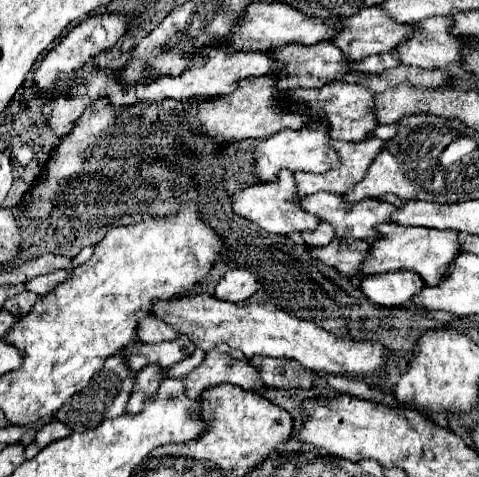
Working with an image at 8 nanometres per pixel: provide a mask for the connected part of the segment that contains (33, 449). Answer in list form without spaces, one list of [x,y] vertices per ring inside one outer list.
[[[53,420],[51,424],[45,424],[45,426],[37,432],[35,440],[25,448],[25,458],[27,458],[27,460],[33,458],[41,448],[45,448],[47,444],[51,444],[51,442],[55,442],[55,440],[59,440],[59,438],[69,436],[71,432],[73,432],[73,430],[71,430],[67,424],[61,424],[59,420]]]

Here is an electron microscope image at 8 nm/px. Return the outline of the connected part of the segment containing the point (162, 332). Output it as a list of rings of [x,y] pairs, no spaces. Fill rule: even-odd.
[[[143,318],[137,328],[139,342],[161,342],[161,340],[175,340],[179,334],[159,318]]]

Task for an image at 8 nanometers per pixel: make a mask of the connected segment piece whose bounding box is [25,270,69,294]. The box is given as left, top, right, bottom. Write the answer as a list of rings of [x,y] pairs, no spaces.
[[[59,270],[59,272],[53,272],[53,274],[47,274],[47,276],[39,276],[31,282],[25,284],[25,290],[31,290],[35,294],[47,294],[51,292],[57,284],[61,284],[65,278],[69,276],[67,270]]]

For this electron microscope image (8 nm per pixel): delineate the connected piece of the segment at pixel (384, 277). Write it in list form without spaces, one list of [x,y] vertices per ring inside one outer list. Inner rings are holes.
[[[395,270],[365,276],[359,282],[359,290],[377,306],[403,306],[423,288],[423,280],[417,272]]]

